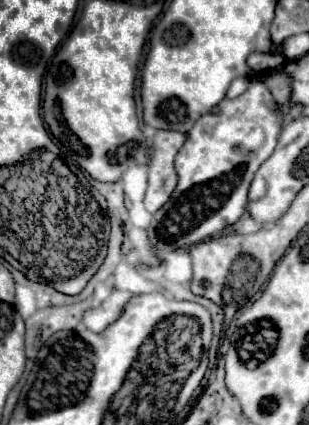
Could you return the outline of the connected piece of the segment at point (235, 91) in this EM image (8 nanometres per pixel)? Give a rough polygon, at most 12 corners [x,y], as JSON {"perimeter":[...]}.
{"perimeter":[[237,77],[231,83],[227,97],[241,95],[249,85],[247,77]]}

